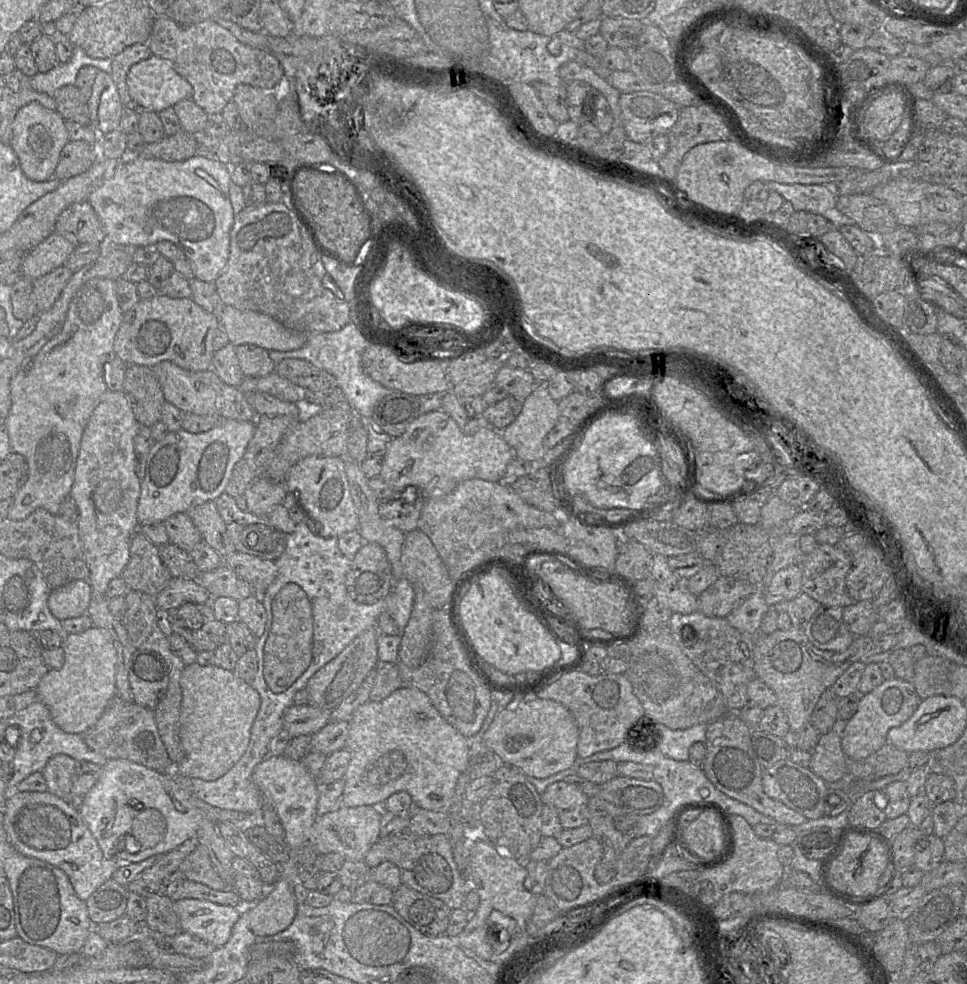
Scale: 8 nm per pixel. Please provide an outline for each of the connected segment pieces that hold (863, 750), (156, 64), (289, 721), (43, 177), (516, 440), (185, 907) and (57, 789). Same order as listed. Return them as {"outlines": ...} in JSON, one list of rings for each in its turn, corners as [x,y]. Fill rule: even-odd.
{"outlines":[[[[900,678],[884,680],[871,692],[861,695],[858,709],[841,735],[841,747],[848,761],[862,760],[882,748],[887,743],[889,730],[904,724],[920,702],[913,683]]],[[[151,55],[149,58],[134,64],[127,74],[127,86],[134,105],[140,110],[160,112],[183,99],[191,99],[193,88],[167,59]]],[[[309,704],[292,705],[283,715],[283,729],[294,738],[313,735],[330,721],[331,711],[322,710]]],[[[31,102],[18,110],[13,122],[11,148],[28,179],[44,182],[53,178],[61,151],[69,141],[65,120],[56,110],[49,110],[38,102]]],[[[539,383],[538,388],[523,401],[522,410],[516,419],[500,431],[503,439],[515,450],[515,457],[540,464],[547,450],[544,438],[555,426],[559,417],[558,401],[551,397],[547,383]]],[[[190,898],[175,901],[174,909],[184,932],[219,948],[228,942],[242,908]]],[[[58,754],[48,760],[41,771],[52,794],[69,800],[76,773],[77,761],[65,754]]]]}

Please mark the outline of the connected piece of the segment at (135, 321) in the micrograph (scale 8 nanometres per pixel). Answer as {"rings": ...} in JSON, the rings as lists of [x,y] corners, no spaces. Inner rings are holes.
{"rings":[[[159,294],[141,300],[127,313],[115,336],[114,351],[126,365],[153,368],[161,361],[171,361],[182,369],[211,369],[214,356],[213,340],[220,328],[219,319],[196,304],[192,298],[170,298]]]}

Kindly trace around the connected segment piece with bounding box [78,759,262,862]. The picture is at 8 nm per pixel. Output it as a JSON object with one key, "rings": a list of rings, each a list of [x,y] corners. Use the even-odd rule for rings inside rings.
{"rings":[[[109,759],[102,766],[102,773],[95,785],[86,794],[78,805],[78,811],[88,829],[98,843],[103,855],[107,859],[115,859],[118,862],[141,862],[154,855],[164,855],[186,841],[194,840],[200,824],[204,820],[215,823],[229,821],[237,826],[257,826],[262,825],[262,812],[243,813],[233,810],[226,810],[211,806],[198,798],[195,794],[185,792],[166,773],[160,773],[144,765],[125,759]],[[128,834],[127,841],[133,836],[141,845],[140,851],[130,853],[128,850],[120,848],[120,839]]]}

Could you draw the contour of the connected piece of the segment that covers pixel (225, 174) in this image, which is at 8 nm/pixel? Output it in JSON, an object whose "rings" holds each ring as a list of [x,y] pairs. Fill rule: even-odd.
{"rings":[[[196,154],[187,160],[177,162],[130,156],[117,163],[115,173],[112,178],[105,181],[100,187],[93,191],[87,199],[87,202],[92,206],[101,221],[106,232],[106,239],[112,245],[127,249],[136,249],[151,244],[157,244],[161,241],[169,241],[179,247],[185,256],[192,262],[195,271],[195,278],[204,282],[214,283],[225,268],[230,252],[230,230],[235,218],[229,197],[230,184],[230,165],[224,159],[218,159],[207,154]]]}

